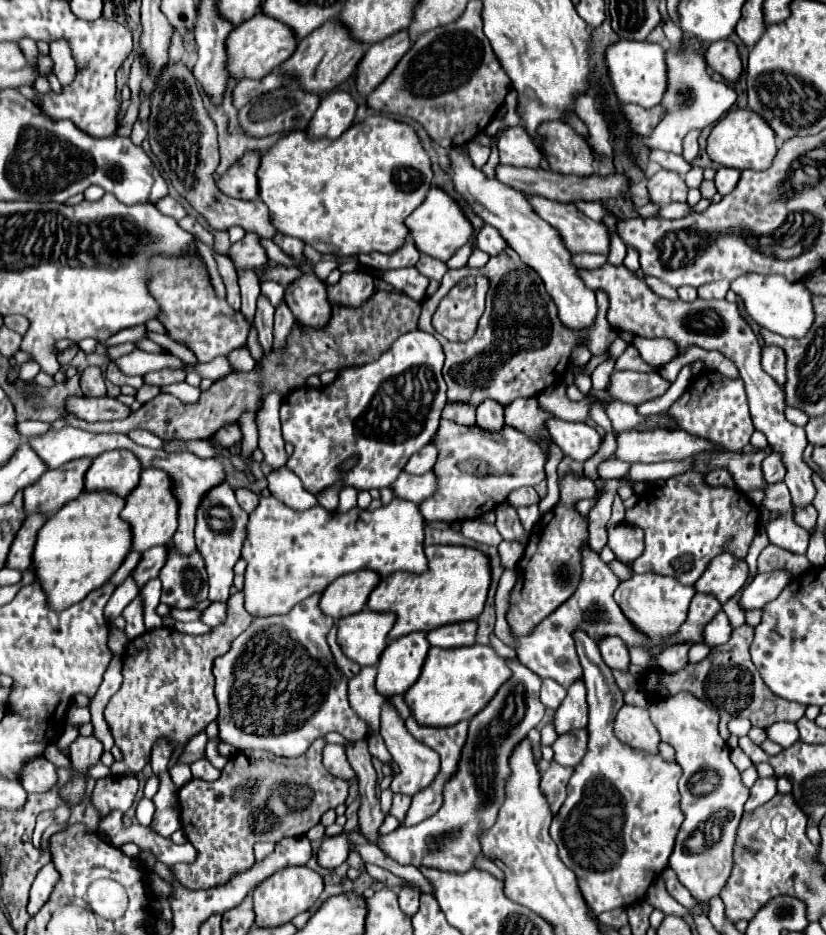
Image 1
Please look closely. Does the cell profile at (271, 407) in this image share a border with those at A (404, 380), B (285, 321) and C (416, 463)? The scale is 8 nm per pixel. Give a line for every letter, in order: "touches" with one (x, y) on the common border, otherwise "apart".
A: touches (280, 421)
B: apart
C: apart

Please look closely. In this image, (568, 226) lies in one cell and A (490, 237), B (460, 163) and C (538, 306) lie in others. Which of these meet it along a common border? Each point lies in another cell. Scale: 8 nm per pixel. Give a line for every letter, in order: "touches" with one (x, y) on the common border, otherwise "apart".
A: apart
B: touches (550, 225)
C: apart

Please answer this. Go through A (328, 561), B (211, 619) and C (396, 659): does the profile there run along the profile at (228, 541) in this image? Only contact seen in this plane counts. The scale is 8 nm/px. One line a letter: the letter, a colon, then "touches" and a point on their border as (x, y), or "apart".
A: touches (244, 536)
B: touches (219, 600)
C: apart

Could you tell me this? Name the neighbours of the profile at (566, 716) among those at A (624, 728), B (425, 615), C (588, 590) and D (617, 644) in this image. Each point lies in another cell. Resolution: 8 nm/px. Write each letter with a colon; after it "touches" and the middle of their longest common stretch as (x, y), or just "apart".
A: apart
B: apart
C: touches (574, 681)
D: apart

